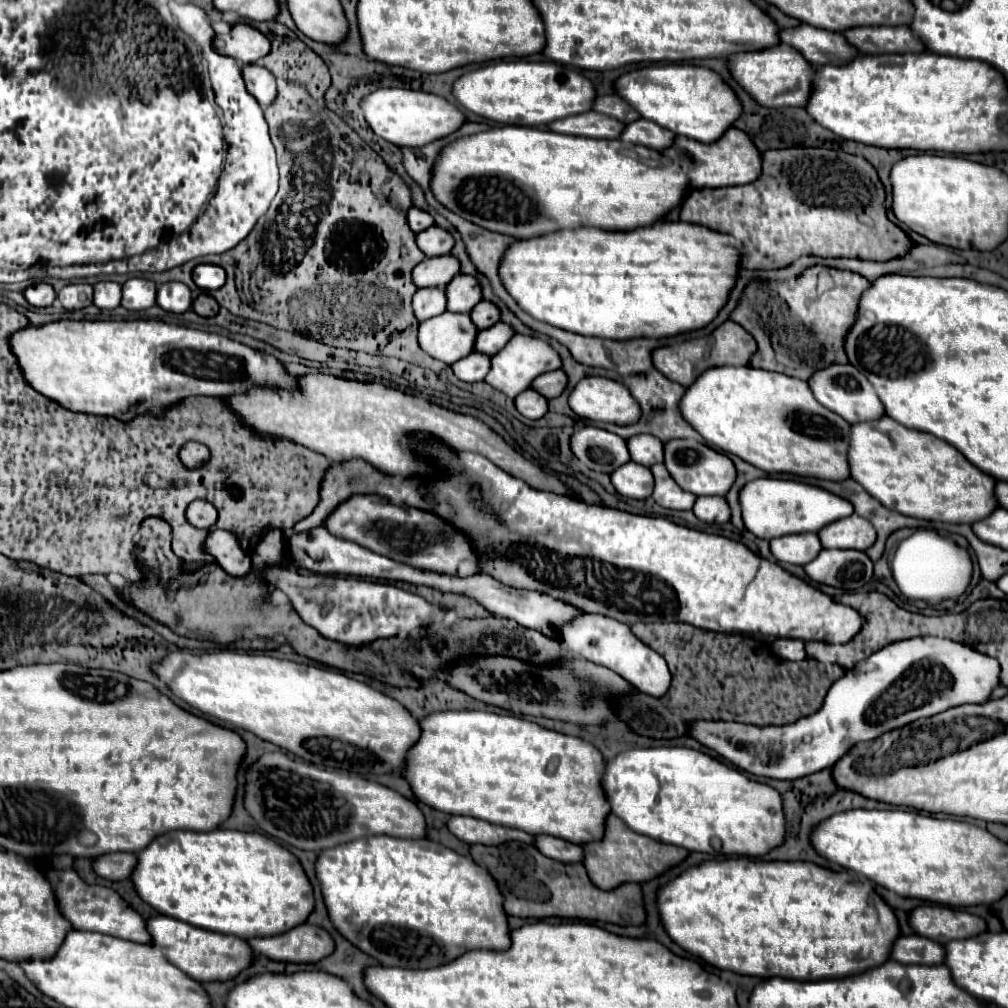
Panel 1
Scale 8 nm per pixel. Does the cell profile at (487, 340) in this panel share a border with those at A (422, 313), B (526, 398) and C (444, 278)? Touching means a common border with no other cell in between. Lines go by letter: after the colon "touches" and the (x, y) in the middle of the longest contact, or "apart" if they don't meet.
A: apart
B: apart
C: apart

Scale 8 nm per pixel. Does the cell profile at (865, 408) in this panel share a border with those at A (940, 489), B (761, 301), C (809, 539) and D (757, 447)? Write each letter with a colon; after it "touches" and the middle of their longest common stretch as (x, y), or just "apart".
A: touches (867, 420)
B: touches (825, 367)
C: apart
D: touches (824, 406)

